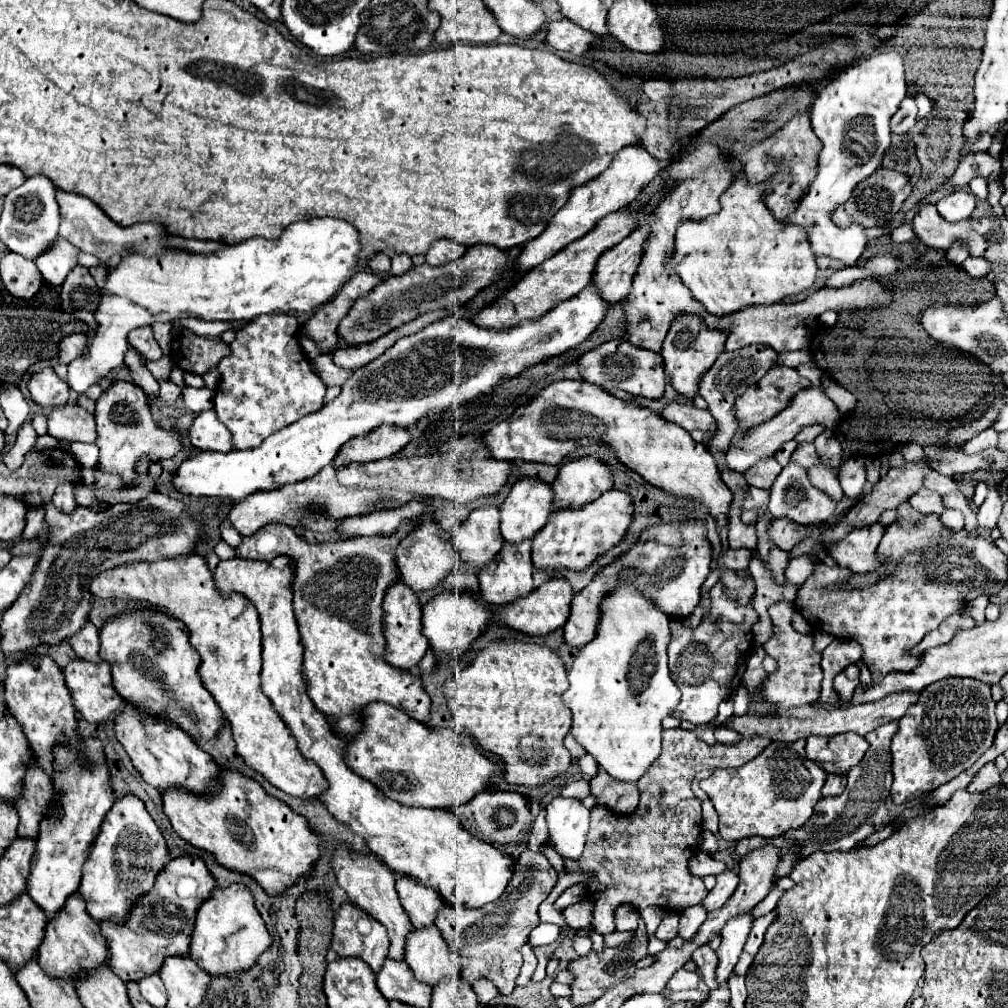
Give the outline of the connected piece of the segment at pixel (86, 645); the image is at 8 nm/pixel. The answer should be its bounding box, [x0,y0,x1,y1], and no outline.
[69,623,103,663]

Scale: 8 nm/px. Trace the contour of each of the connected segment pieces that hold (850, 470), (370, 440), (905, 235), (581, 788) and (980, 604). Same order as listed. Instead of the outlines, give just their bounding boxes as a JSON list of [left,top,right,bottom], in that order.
[[839,457,865,497],[333,425,411,467],[891,223,917,243],[560,779,590,800],[965,595,989,625]]

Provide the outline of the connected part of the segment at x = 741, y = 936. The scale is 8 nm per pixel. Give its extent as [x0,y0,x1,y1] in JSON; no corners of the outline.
[717,911,753,985]

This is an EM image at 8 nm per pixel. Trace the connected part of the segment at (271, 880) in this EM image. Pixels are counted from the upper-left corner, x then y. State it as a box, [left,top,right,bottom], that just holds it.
[163,769,321,897]

